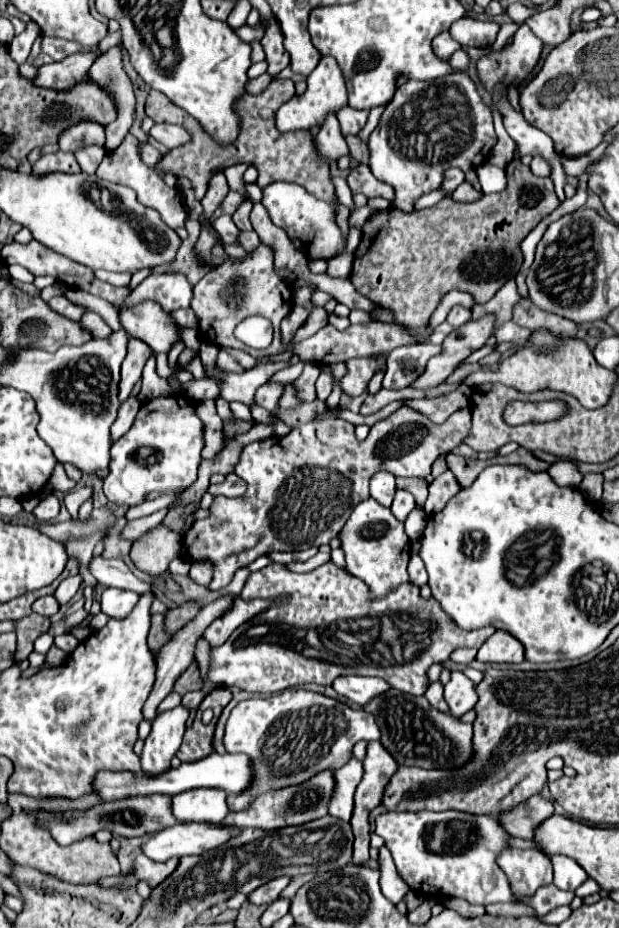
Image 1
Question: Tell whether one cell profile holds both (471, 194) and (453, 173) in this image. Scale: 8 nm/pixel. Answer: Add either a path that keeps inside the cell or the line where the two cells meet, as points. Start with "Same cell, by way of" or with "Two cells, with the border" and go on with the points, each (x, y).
Two cells, with the border (451, 196), (455, 192), (455, 189), (457, 189), (457, 187), (460, 187), (465, 182)

